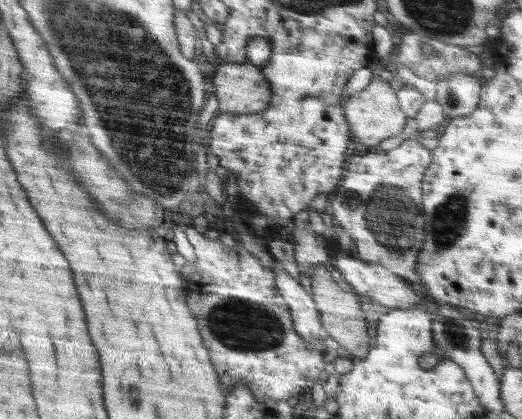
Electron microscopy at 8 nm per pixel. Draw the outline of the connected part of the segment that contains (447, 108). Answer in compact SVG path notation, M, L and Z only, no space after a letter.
M453 74L434 83L433 100L441 104L447 118L467 116L479 104L483 83L479 75Z

